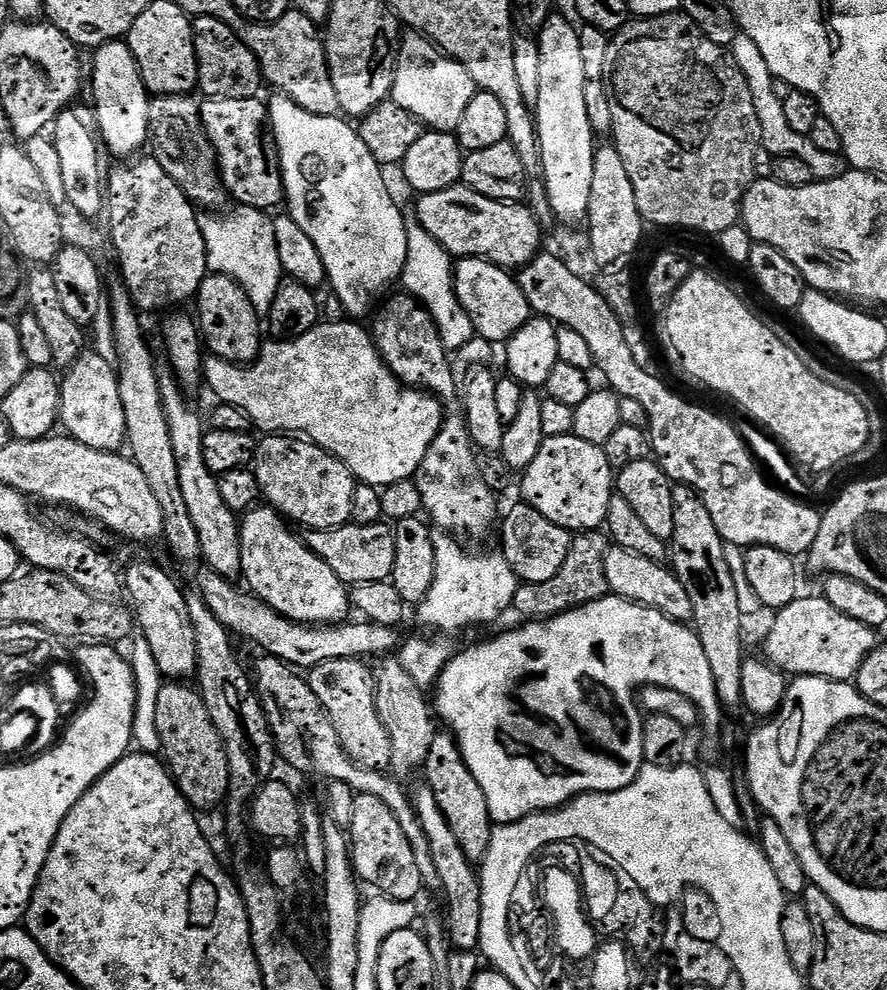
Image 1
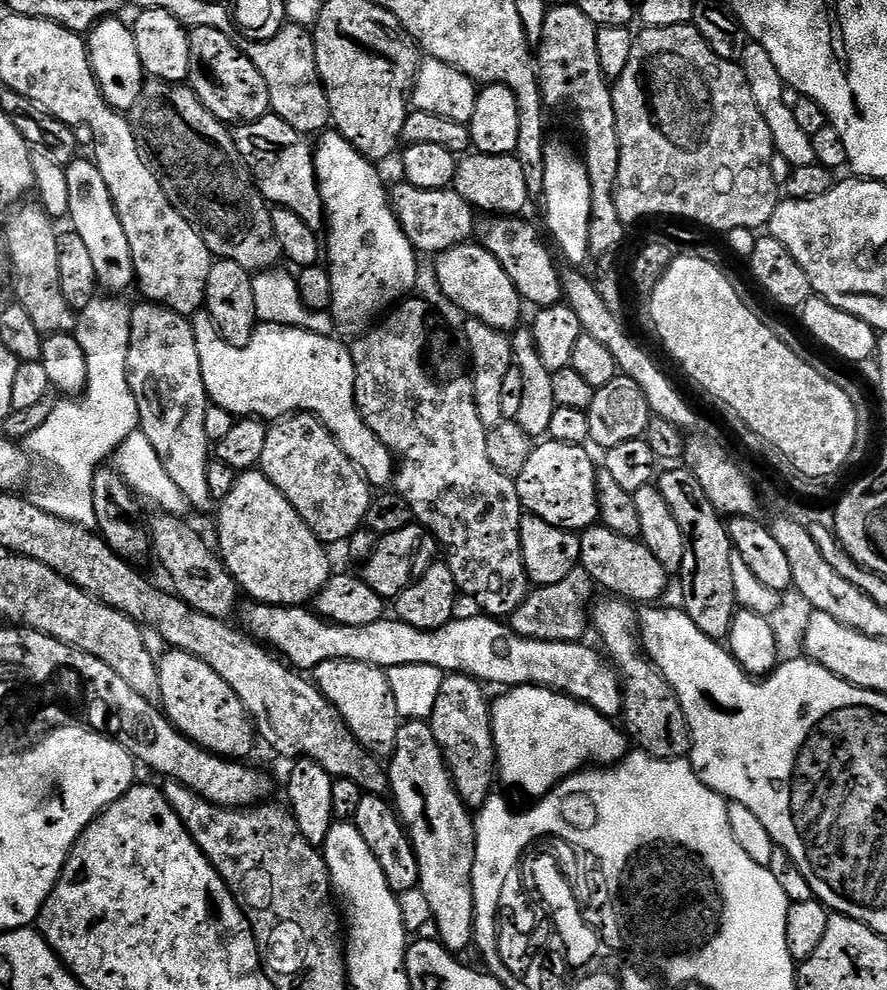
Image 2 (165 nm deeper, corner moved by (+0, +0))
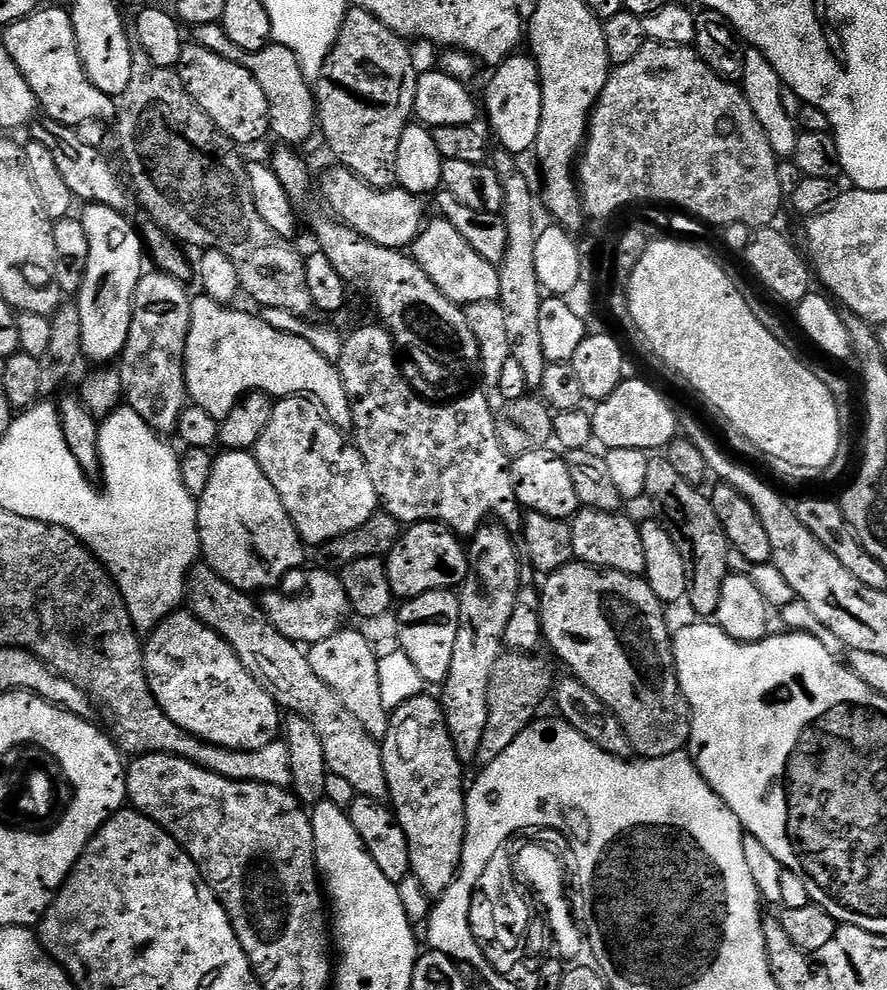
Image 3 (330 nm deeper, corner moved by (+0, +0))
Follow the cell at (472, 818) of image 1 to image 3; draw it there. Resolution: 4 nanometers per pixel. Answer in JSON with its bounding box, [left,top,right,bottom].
[442,522,522,762]

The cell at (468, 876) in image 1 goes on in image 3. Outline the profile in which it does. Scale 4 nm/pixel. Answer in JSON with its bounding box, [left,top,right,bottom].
[382,695,466,898]

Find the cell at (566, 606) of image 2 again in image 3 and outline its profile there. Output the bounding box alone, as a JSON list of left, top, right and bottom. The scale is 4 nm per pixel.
[475,650,554,766]

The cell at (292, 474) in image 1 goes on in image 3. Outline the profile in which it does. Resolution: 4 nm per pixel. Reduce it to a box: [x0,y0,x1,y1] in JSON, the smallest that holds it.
[254,396,378,546]

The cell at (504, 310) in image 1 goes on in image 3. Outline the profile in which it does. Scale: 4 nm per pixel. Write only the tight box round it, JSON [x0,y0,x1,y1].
[410,218,500,305]

